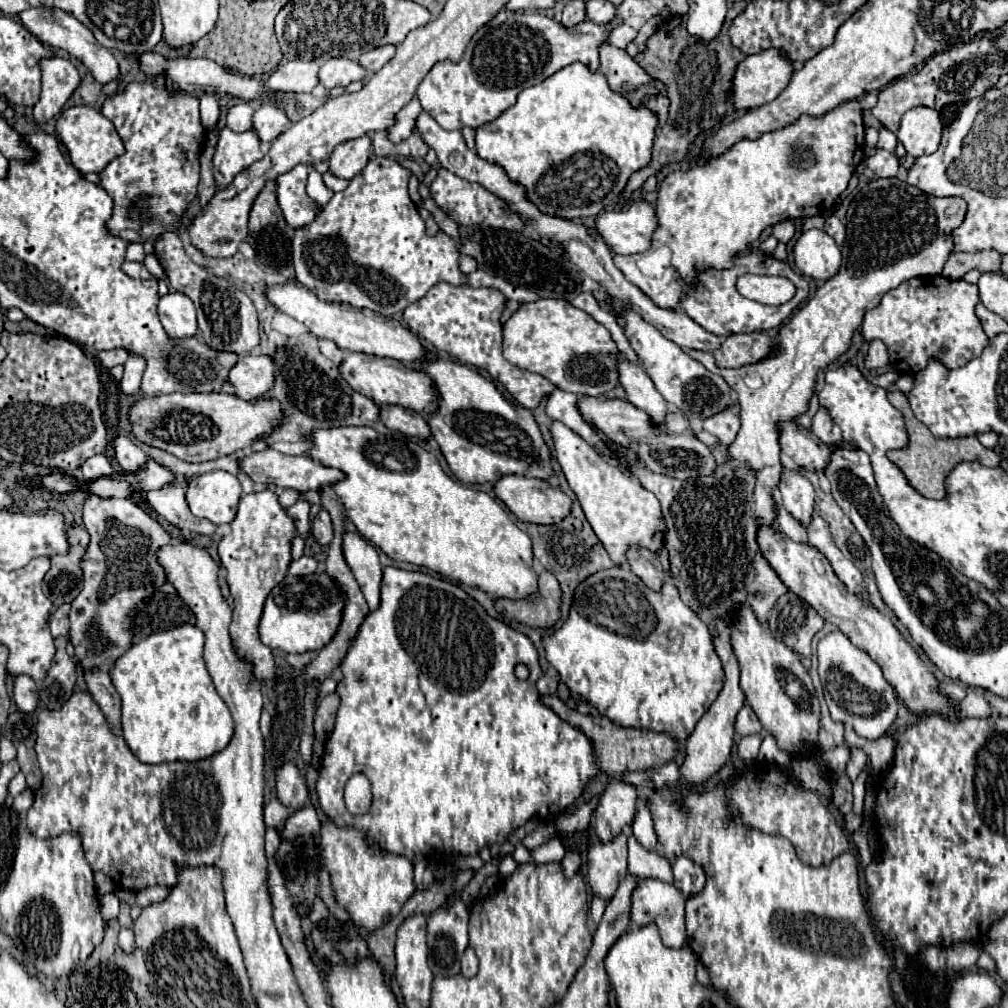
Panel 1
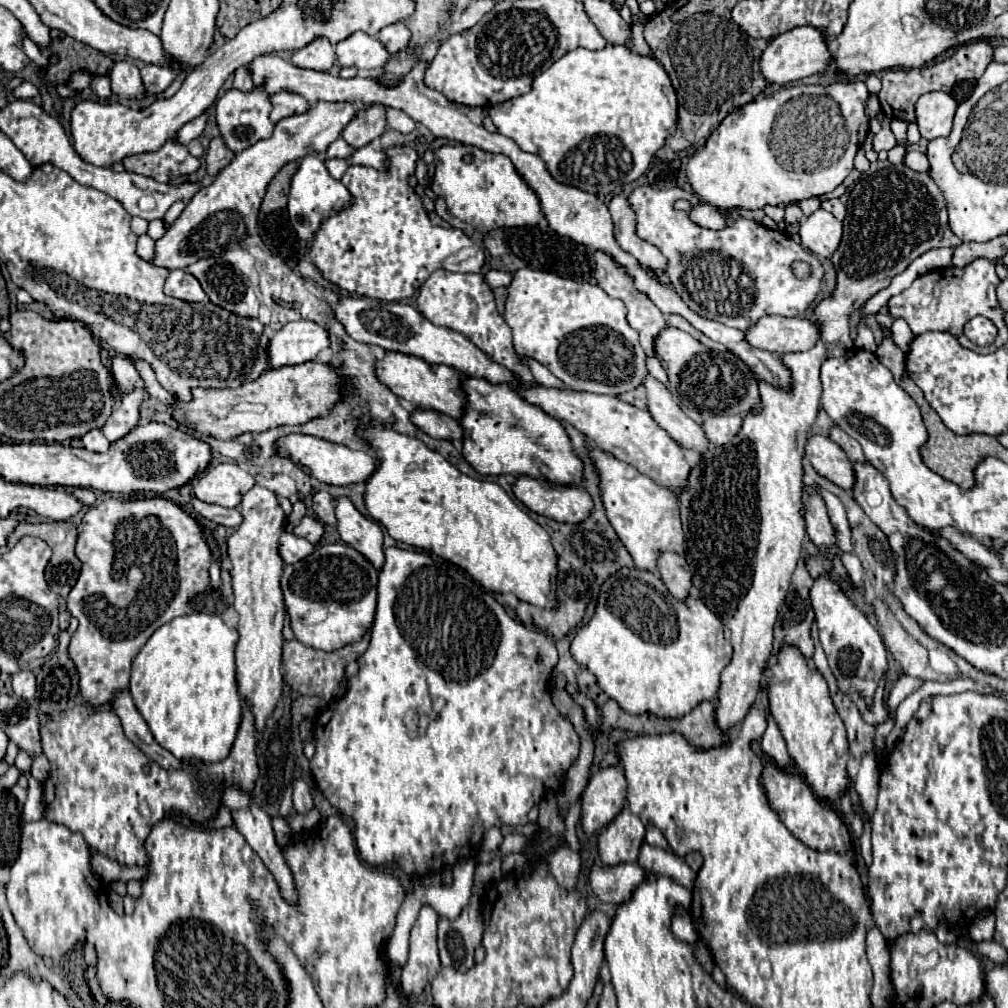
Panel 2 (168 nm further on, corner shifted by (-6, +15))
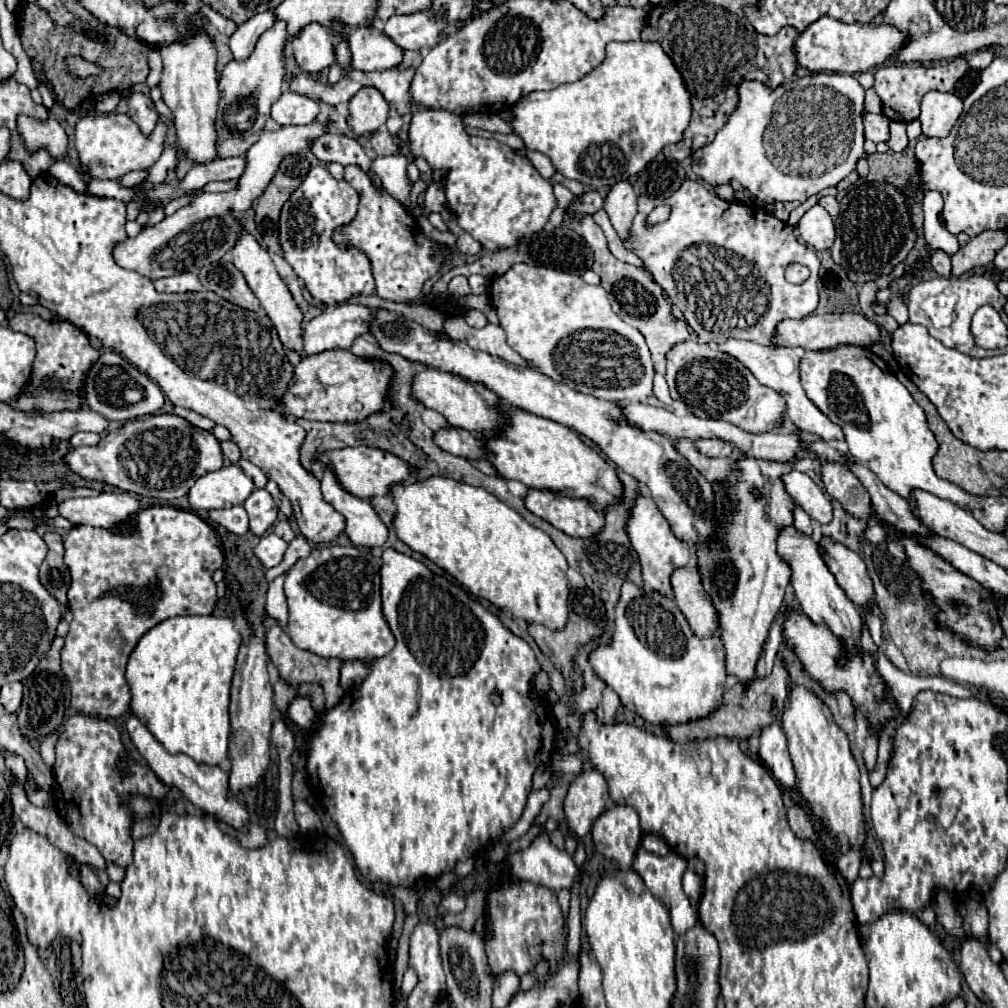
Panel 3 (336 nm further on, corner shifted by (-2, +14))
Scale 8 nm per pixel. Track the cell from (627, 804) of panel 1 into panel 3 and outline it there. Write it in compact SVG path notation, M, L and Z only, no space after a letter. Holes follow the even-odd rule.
M586 767L582 775L578 775L570 783L570 791L564 801L566 821L568 827L574 831L576 837L584 837L590 833L598 813L608 809L610 805L608 783L594 767Z

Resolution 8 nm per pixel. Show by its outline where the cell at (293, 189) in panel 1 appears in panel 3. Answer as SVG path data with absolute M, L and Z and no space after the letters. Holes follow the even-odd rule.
M312 167L302 185L290 195L280 215L280 243L284 259L292 265L294 273L306 283L312 297L326 305L336 305L352 295L374 295L374 277L370 273L370 261L358 249L340 251L330 241L332 229L350 223L356 217L358 193L346 183L336 181L326 167ZM326 231L326 245L318 243Z

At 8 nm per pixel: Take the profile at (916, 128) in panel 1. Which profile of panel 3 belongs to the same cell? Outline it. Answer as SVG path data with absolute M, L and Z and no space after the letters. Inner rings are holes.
M930 91L922 97L920 123L926 137L946 137L962 113L962 99L952 93Z

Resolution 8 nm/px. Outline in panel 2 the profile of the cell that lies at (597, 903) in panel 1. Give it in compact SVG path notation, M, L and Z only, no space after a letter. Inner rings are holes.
M616 864L616 866L594 866L590 872L592 892L608 904L626 902L634 888L646 880L644 868L638 864Z

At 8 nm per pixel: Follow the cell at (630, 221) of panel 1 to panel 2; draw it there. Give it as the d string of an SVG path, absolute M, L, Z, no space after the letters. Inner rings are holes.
M638 186L632 192L630 204L638 216L638 236L656 248L668 258L666 274L676 290L676 294L684 300L684 304L694 310L698 316L722 322L726 326L738 328L738 330L748 330L754 326L762 316L766 314L780 314L780 316L800 316L808 310L808 306L816 300L820 282L822 282L822 264L820 260L810 252L804 250L798 242L788 238L780 230L770 230L762 224L756 224L754 220L746 220L742 216L736 216L734 222L726 224L722 230L708 230L690 220L688 212L678 212L672 208L676 200L690 200L692 204L698 202L696 194L684 188L670 188L670 190L654 190L650 186ZM794 260L806 260L812 264L812 276L808 280L798 280L794 278L790 264Z

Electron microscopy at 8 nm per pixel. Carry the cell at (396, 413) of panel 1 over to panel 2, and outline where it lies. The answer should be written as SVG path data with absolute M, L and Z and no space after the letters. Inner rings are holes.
M416 410L412 414L412 422L432 438L462 440L460 422L446 416L446 414L440 414L440 412L434 412L434 410Z

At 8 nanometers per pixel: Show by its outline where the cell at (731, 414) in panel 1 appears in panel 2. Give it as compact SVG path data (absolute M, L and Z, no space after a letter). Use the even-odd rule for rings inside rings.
M712 416L704 422L704 434L716 446L728 444L738 434L740 428L742 428L740 416Z

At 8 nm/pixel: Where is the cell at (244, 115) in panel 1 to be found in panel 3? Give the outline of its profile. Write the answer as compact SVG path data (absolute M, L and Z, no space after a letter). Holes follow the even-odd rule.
M272 11L254 15L252 19L248 19L246 23L242 23L234 35L230 37L230 49L234 53L236 61L244 61L246 57L250 57L250 53L254 51L254 45L258 41L258 37L270 29L274 25L274 15Z

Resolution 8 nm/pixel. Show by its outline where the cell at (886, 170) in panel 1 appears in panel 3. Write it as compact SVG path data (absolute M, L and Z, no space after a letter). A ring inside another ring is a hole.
M866 113L864 115L864 131L866 131L866 139L880 143L880 141L888 141L888 119L884 115L874 115L874 113Z

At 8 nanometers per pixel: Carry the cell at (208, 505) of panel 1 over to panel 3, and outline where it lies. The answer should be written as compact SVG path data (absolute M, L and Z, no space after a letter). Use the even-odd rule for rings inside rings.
M224 465L218 471L206 473L190 489L192 509L226 509L240 505L254 491L252 479L238 465Z

